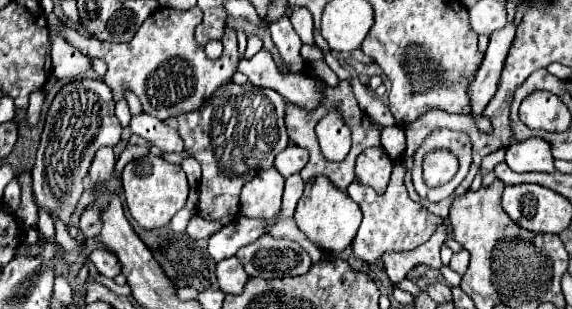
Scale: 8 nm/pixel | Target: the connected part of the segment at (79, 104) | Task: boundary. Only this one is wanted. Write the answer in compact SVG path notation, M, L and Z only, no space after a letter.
M79 78L65 84L53 98L37 158L31 170L35 200L41 208L55 212L65 224L71 222L75 206L83 194L83 178L99 146L115 146L121 138L121 124L115 116L111 88L101 80Z

